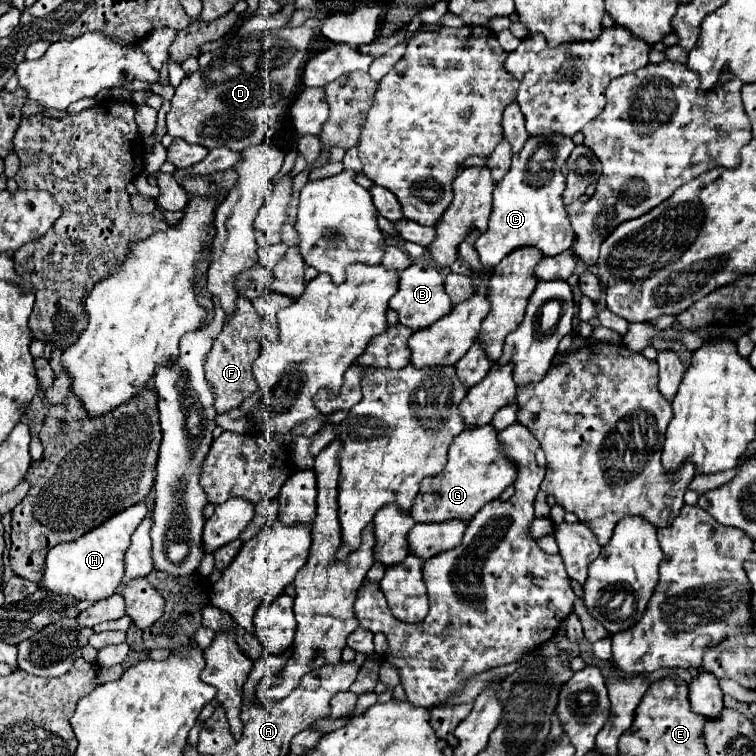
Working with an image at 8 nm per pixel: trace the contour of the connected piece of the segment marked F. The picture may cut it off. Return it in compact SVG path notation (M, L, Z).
M238 296L236 314L232 316L230 324L224 326L220 336L214 340L214 346L206 358L206 378L212 384L212 388L216 390L214 392L216 414L224 414L232 408L238 408L256 390L252 366L260 352L260 340L264 336L264 328L266 328L266 318L262 318L256 312L256 308L252 306L252 302L248 298Z

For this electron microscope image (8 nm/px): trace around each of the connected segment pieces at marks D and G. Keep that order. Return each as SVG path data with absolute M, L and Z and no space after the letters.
M306 26L282 28L234 36L222 48L202 52L198 58L200 68L176 88L172 108L166 116L168 134L208 150L226 146L242 152L244 148L262 144L292 102L312 36L314 30Z
M492 424L484 428L472 428L472 432L462 432L450 444L448 462L438 476L424 480L420 496L412 508L412 518L416 522L446 522L446 520L464 520L470 522L476 512L496 500L516 478L516 468L500 456L500 444L496 444L496 430Z

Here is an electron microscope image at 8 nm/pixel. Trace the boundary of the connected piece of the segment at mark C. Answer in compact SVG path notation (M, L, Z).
M552 136L552 140L530 138L524 148L512 156L512 168L494 188L494 204L488 230L474 242L482 266L494 268L504 256L524 246L538 248L542 256L556 256L572 246L574 232L568 224L562 202L566 178L560 172L572 150L574 142L564 140L564 136Z

